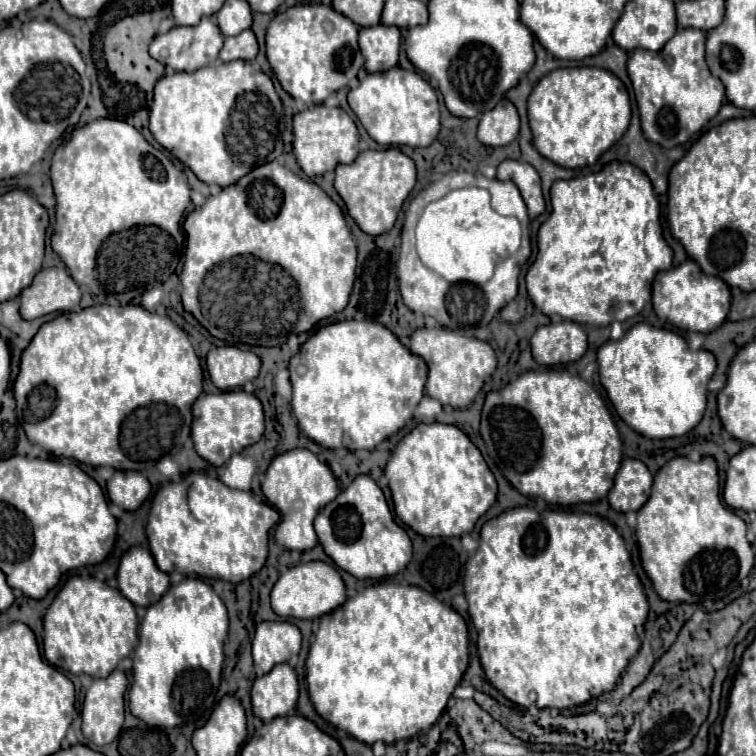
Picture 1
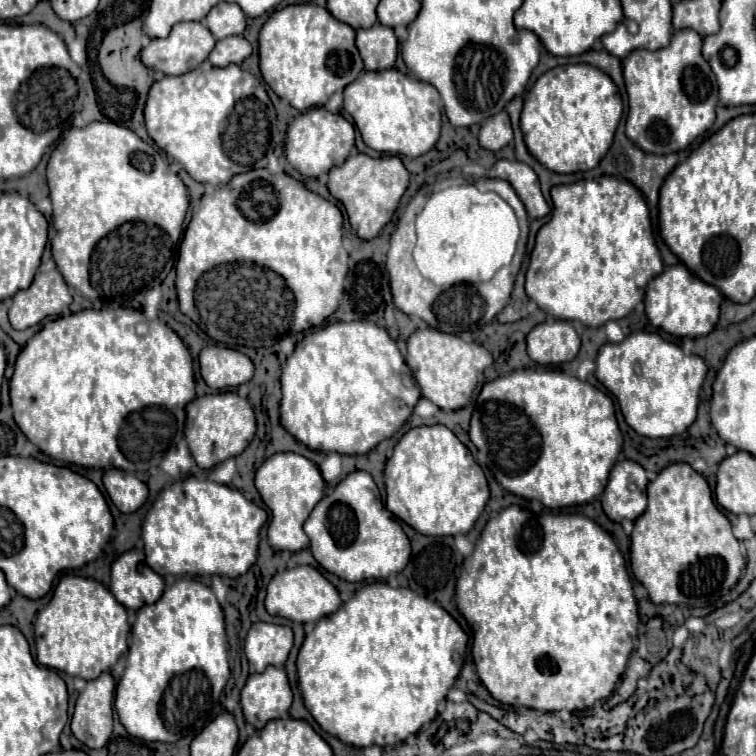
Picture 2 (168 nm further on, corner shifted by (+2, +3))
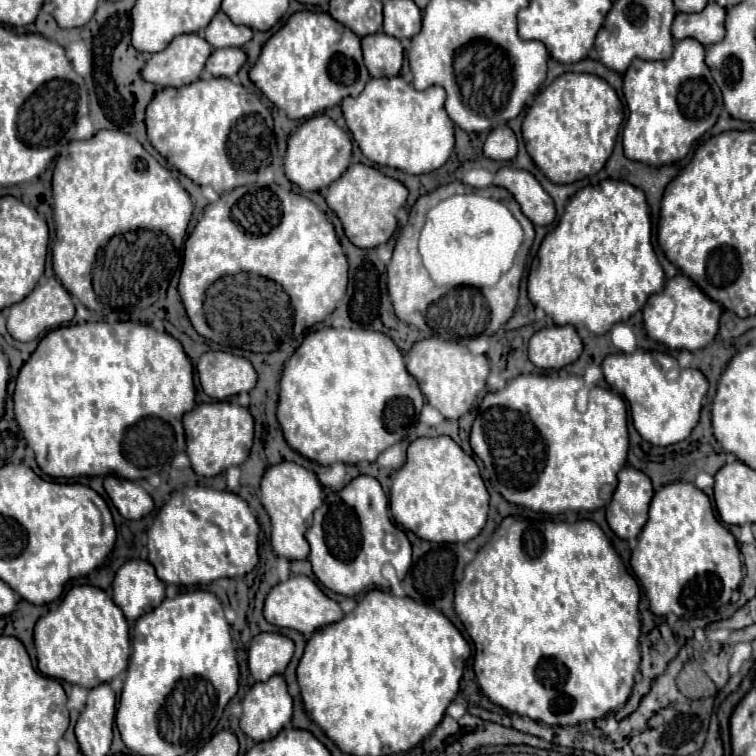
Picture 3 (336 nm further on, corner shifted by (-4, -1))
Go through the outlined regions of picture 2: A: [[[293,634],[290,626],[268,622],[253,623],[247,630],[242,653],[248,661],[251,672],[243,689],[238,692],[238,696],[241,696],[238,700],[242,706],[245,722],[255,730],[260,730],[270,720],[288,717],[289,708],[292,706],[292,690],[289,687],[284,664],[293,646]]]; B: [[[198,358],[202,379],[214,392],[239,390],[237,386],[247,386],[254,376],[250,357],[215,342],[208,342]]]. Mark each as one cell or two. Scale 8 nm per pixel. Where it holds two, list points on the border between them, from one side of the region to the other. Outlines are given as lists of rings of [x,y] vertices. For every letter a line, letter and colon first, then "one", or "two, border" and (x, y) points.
A: two, border (283, 667), (268, 666), (261, 672), (251, 672)
B: one

